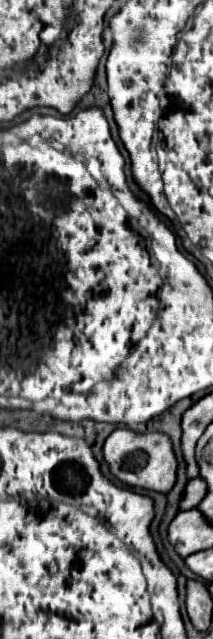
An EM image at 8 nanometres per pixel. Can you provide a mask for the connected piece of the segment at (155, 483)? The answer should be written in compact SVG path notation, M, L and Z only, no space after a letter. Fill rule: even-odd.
M115 429L103 445L103 455L111 473L131 487L167 493L177 481L179 463L173 453L173 443L165 433L135 433L129 429Z

